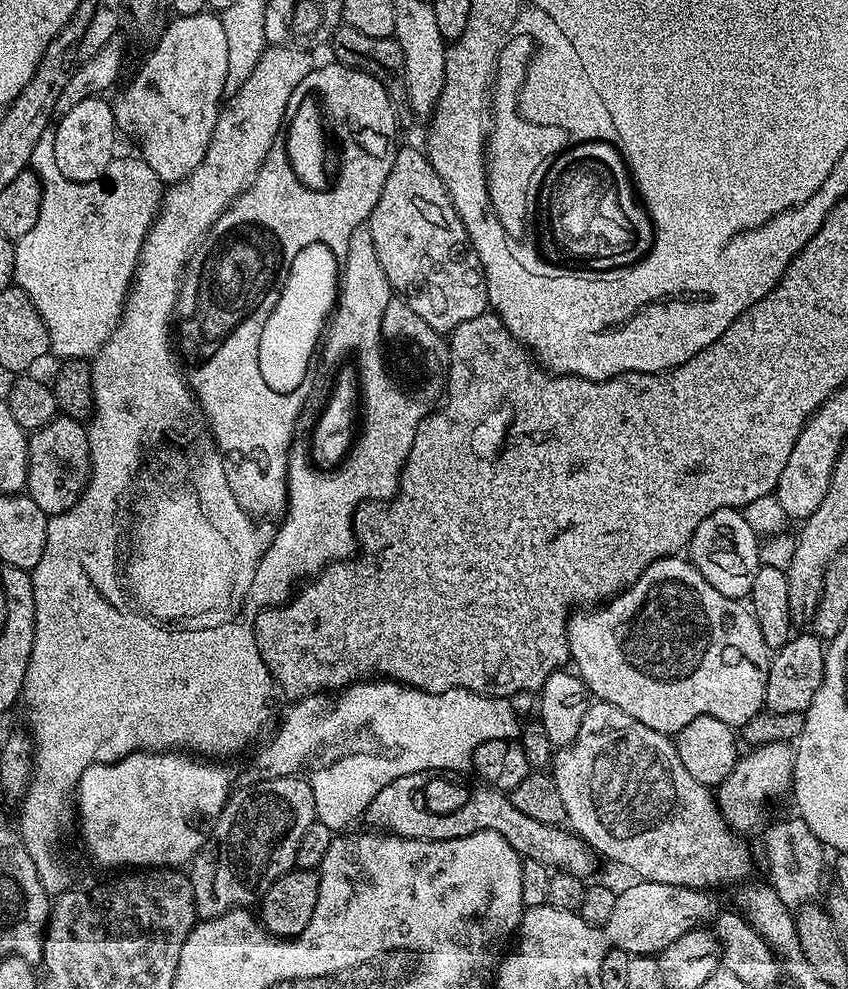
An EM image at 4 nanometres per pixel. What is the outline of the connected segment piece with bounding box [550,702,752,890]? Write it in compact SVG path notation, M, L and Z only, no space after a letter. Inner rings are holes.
M603 702L589 703L586 718L582 718L582 730L578 730L578 738L574 738L571 746L559 749L553 755L550 775L556 781L558 794L562 794L564 815L571 831L575 832L581 840L585 840L593 852L601 857L609 856L610 859L617 860L622 867L629 868L634 874L633 877L650 882L662 882L670 886L716 890L719 884L728 884L731 880L744 880L752 872L752 856L748 853L747 846L740 841L743 839L728 825L728 820L720 812L713 789L707 784L698 782L698 778L692 777L686 771L686 766L682 766L682 758L678 758L675 743L665 733L650 730L650 726L642 726L638 718L630 718L630 714L626 714L626 710L618 710L618 706Z

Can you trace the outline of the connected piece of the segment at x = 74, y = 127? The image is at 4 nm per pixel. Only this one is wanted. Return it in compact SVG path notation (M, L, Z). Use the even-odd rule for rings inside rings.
M100 96L83 99L70 111L63 113L59 120L52 132L54 136L50 148L56 170L68 181L90 182L103 179L114 162L116 136L118 137L111 103Z

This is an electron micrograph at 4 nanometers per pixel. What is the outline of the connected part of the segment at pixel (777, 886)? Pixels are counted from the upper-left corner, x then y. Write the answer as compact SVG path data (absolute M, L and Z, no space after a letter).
M792 814L789 820L782 821L777 828L770 829L764 836L764 856L768 859L767 879L770 881L770 887L789 910L799 910L806 904L819 901L826 888L826 883L824 884L826 848L821 837L819 840L808 824L811 823L807 819Z

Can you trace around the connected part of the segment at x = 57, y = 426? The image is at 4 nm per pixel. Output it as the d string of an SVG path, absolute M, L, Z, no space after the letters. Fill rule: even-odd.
M57 414L41 428L28 436L28 482L26 495L51 518L62 514L74 502L90 482L90 461L88 429L73 416Z

